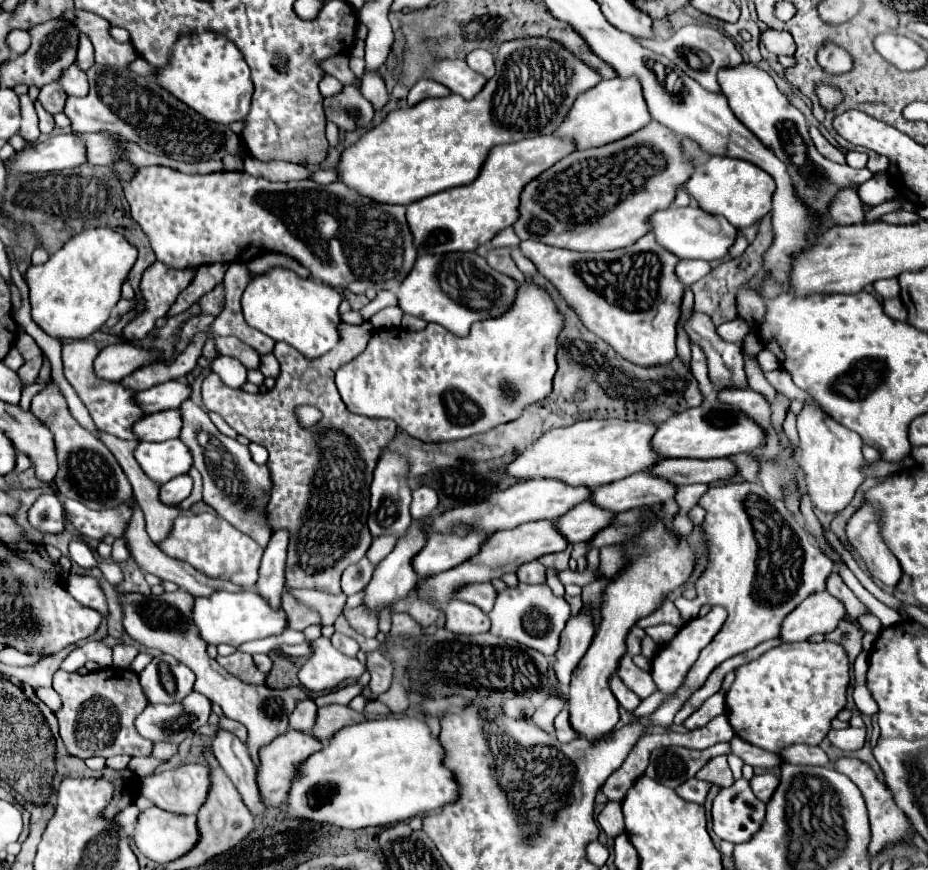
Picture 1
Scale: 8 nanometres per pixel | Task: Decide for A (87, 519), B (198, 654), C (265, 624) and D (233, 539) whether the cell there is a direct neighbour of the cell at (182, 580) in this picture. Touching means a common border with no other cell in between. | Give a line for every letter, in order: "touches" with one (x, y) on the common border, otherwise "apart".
A: touches (131, 519)
B: touches (187, 592)
C: touches (219, 590)
D: touches (198, 570)

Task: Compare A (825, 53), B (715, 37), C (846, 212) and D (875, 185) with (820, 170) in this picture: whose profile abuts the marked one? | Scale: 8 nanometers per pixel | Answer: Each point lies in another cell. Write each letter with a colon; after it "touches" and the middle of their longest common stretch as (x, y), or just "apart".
A: apart
B: touches (725, 66)
C: touches (834, 196)
D: touches (866, 180)

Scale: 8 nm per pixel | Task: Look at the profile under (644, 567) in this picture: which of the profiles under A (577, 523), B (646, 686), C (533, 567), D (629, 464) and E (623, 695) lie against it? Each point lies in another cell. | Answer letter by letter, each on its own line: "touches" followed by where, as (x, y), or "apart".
A: apart
B: touches (618, 662)
C: apart
D: apart
E: touches (611, 689)

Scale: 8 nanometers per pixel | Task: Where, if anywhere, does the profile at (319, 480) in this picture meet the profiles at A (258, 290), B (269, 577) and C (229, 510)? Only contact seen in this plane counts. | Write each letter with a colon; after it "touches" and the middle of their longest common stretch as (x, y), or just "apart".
A: touches (316, 356)
B: touches (286, 553)
C: touches (269, 498)

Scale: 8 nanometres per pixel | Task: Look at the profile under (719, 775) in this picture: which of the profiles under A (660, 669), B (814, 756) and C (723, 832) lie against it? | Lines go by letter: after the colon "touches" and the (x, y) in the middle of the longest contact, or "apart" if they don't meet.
A: apart
B: apart
C: touches (729, 785)

